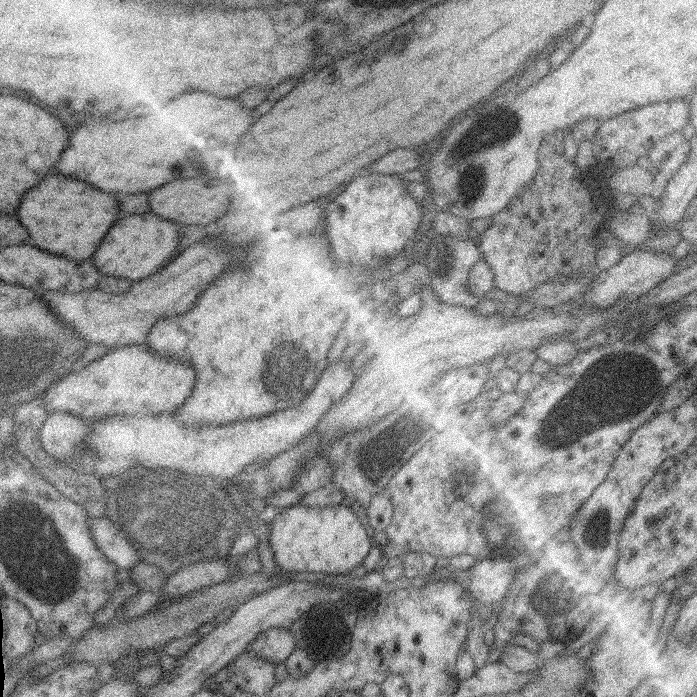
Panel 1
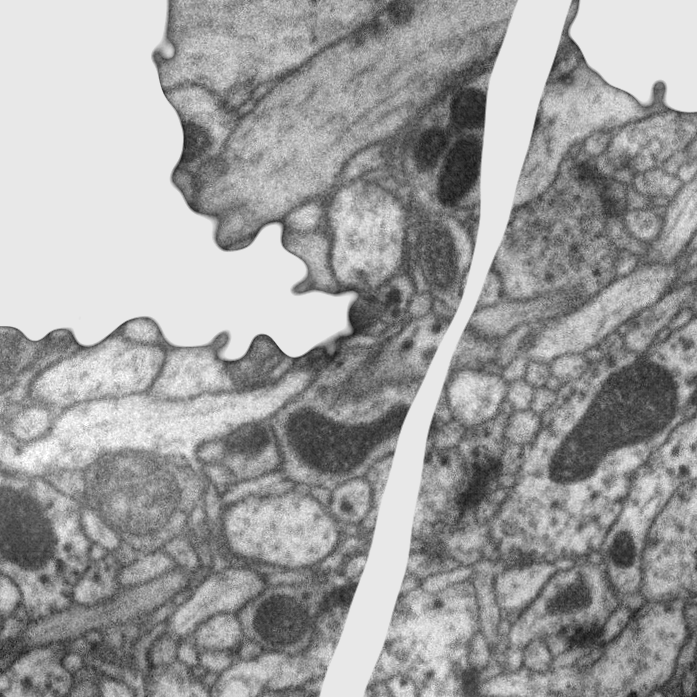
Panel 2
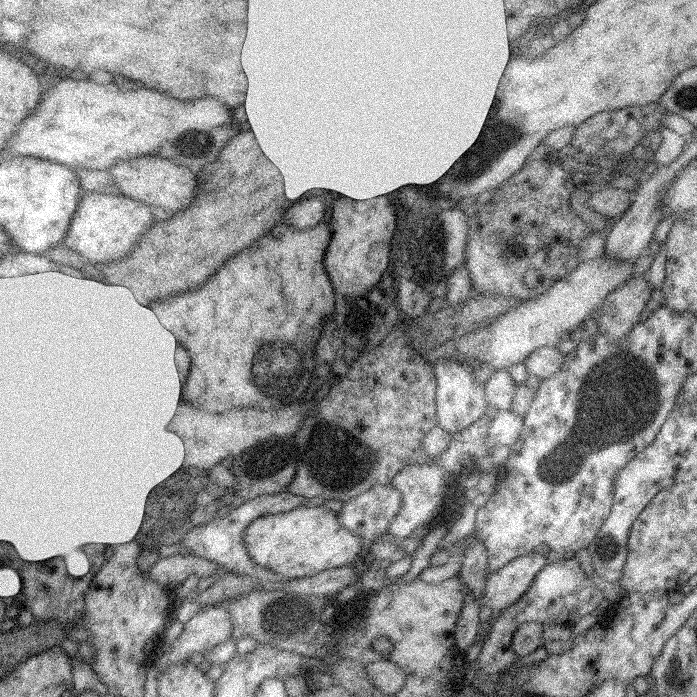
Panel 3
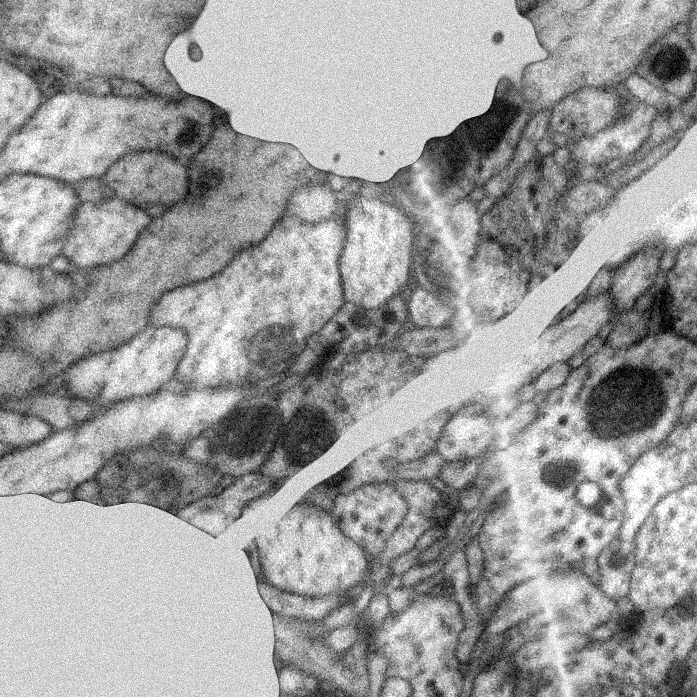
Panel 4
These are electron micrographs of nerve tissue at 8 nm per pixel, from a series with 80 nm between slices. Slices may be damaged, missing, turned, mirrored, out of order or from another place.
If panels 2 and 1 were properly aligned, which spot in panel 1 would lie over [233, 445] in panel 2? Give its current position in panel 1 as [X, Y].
[281, 467]

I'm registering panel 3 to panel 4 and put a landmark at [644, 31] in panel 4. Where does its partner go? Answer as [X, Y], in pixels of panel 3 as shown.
[659, 62]

